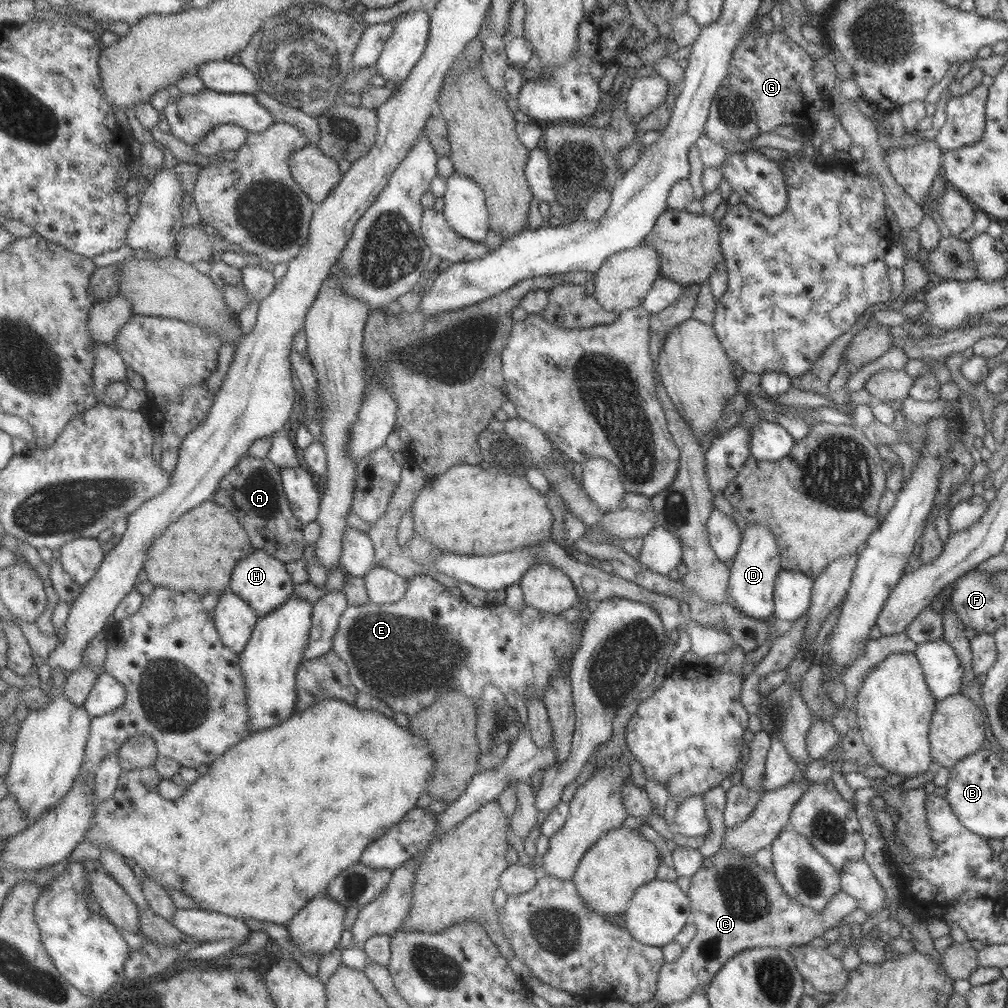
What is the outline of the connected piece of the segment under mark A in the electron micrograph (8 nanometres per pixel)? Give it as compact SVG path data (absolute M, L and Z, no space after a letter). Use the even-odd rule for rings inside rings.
M249 454L223 478L213 501L235 514L246 528L247 535L251 538L251 545L255 549L267 550L269 554L287 564L302 560L307 544L303 522L297 518L291 508L280 470L281 467L269 457L257 458Z

